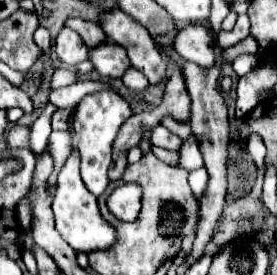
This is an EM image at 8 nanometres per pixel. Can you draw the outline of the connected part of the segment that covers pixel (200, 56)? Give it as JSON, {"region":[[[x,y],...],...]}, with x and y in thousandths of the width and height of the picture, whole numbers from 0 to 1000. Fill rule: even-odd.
{"region":[[[675,91],[668,105],[646,105],[632,127],[632,185],[675,215],[711,229],[718,244],[769,244],[798,185],[776,171],[776,142],[733,91]]]}

